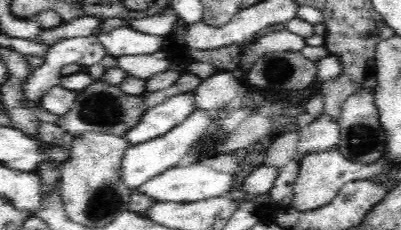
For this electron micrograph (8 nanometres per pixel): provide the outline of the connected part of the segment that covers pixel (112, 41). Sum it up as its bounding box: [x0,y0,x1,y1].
[98,26,162,57]

